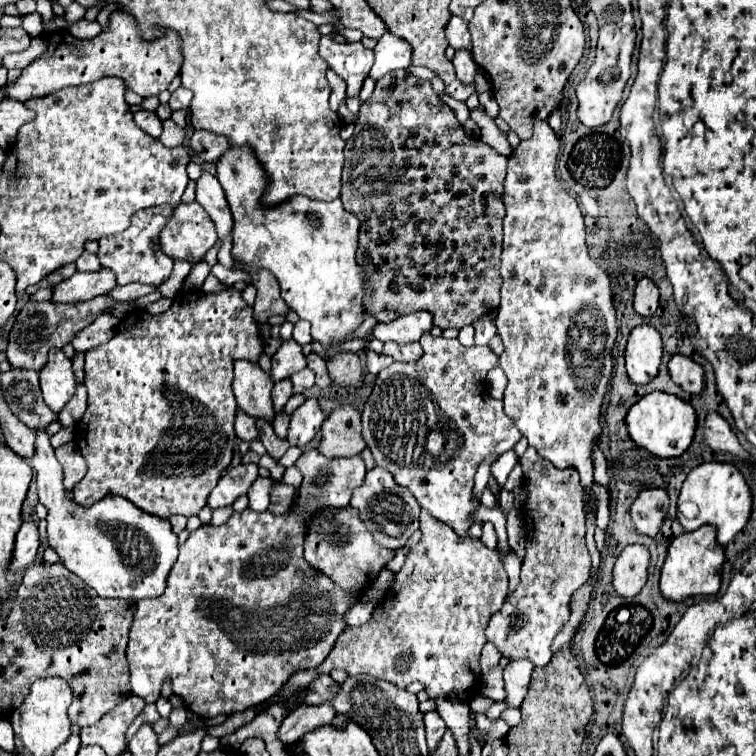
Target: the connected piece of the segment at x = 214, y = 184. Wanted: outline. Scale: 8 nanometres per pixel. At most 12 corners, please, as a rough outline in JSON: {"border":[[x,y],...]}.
{"border":[[202,170],[196,200],[214,220],[222,248],[218,262],[236,270],[230,208],[218,178]]}

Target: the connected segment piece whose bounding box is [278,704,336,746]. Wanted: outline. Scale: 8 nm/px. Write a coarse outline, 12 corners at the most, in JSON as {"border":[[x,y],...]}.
{"border":[[330,704],[298,706],[278,728],[278,740],[296,744],[306,732],[332,722]]}

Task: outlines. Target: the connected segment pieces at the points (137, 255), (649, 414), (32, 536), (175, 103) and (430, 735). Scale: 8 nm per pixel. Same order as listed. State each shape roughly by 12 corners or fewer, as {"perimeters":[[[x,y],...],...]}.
{"perimeters":[[[172,206],[136,212],[98,240],[118,284],[160,286],[172,274],[158,236]],[[668,392],[626,414],[630,438],[658,458],[686,452],[694,408]],[[24,522],[10,570],[28,568],[38,552],[40,538],[34,522]],[[180,86],[168,104],[172,110],[188,108],[192,92]],[[426,712],[426,742],[434,750],[446,724],[438,712]]]}

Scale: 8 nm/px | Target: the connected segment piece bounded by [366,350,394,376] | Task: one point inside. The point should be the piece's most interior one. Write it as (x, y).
(375, 363)

